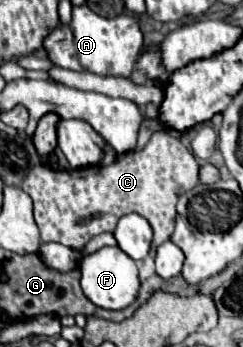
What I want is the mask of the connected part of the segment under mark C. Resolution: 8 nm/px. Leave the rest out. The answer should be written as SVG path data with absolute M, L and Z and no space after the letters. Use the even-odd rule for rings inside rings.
M153 133L143 151L123 153L111 165L69 171L37 165L23 179L21 189L33 199L33 215L43 243L55 241L81 251L93 235L111 233L119 217L137 213L153 227L151 255L155 255L155 249L167 241L175 229L175 205L181 191L193 189L197 183L199 163L195 155L177 137Z

